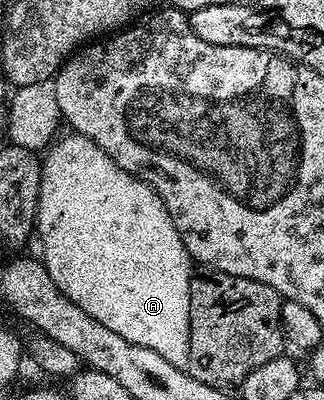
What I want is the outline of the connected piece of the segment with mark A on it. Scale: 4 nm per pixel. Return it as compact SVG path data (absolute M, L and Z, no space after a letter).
M74 132L65 134L46 151L45 157L42 159L39 211L35 217L35 228L37 242L39 238L39 246L43 249L43 254L41 253L43 266L61 293L69 296L69 300L73 300L73 304L77 304L77 308L85 308L85 312L89 312L89 316L93 316L93 320L101 320L101 324L105 324L105 328L117 332L117 336L125 336L125 340L129 340L133 344L141 344L141 348L153 348L153 352L165 356L165 360L169 360L169 364L186 368L189 364L189 292L193 277L191 253L185 248L161 196L150 184L142 182L140 178L134 178L129 172L120 170L116 162L96 142L89 140L85 135Z

